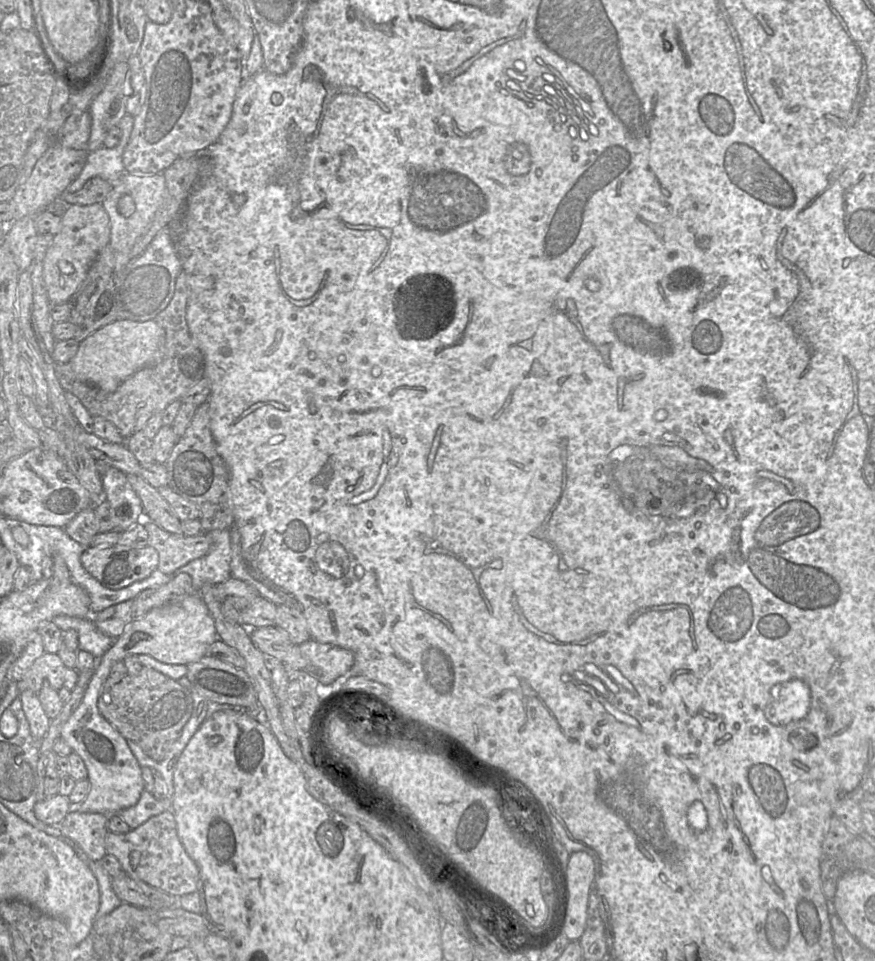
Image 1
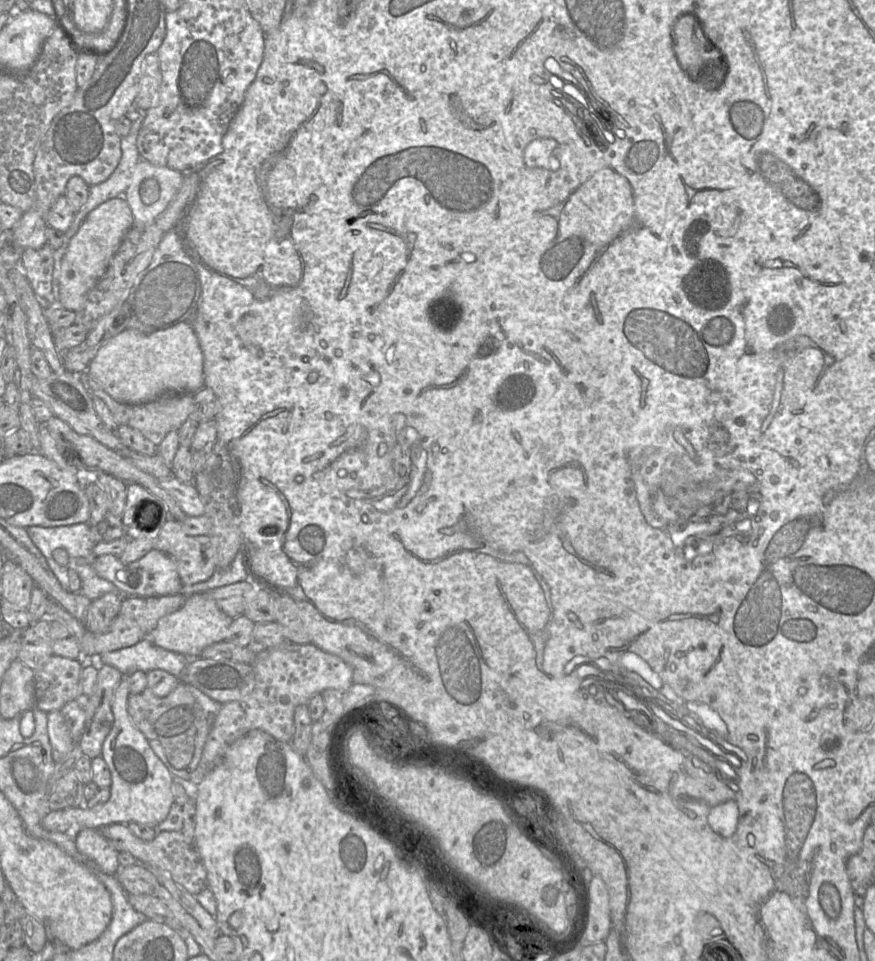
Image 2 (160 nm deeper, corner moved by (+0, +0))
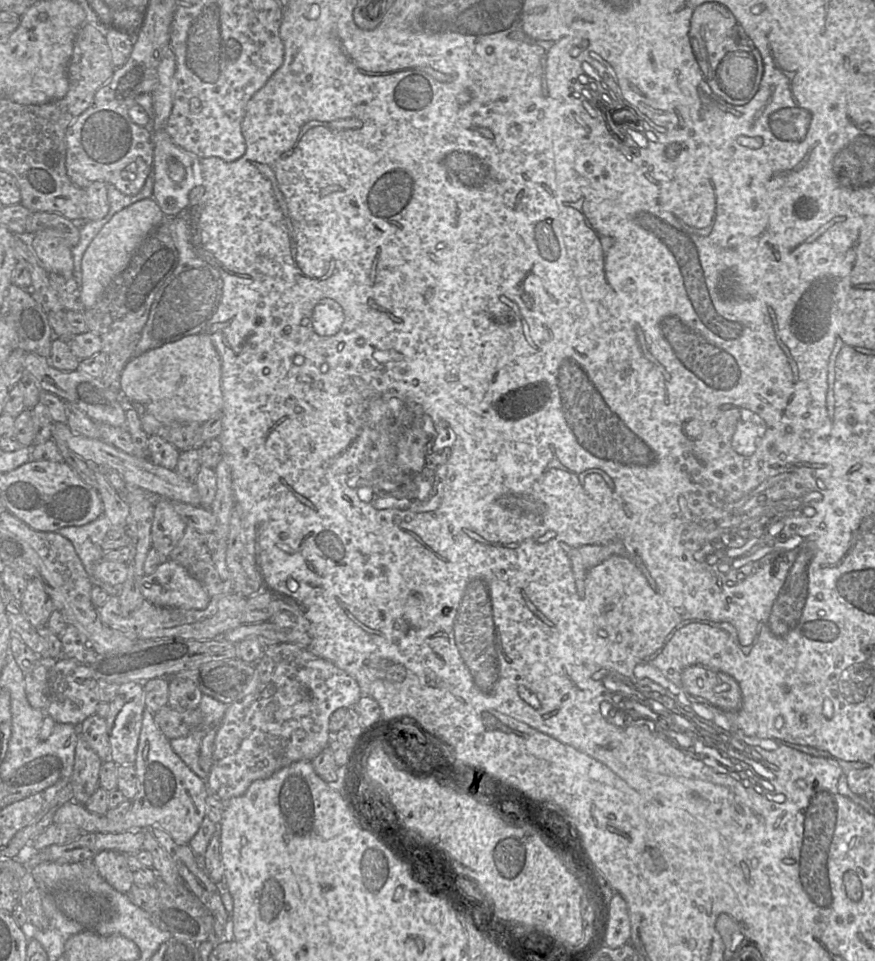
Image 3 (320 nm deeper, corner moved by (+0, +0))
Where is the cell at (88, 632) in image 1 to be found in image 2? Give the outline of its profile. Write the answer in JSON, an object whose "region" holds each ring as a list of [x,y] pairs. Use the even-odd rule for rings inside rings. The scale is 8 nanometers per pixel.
{"region":[[[148,639],[127,648],[100,654],[97,658],[99,663],[113,666],[124,675],[161,669],[178,678],[190,660],[184,655],[157,647]]]}

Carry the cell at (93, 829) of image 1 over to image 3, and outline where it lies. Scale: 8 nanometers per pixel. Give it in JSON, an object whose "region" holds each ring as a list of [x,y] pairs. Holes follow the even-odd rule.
{"region":[[[104,850],[92,859],[92,863],[108,884],[117,891],[128,894],[134,880],[125,854]]]}

